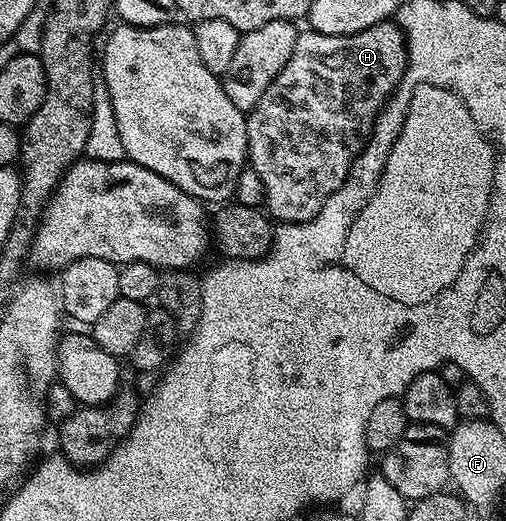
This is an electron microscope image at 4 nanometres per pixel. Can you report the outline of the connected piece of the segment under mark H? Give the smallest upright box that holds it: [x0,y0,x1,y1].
[246,21,406,223]

